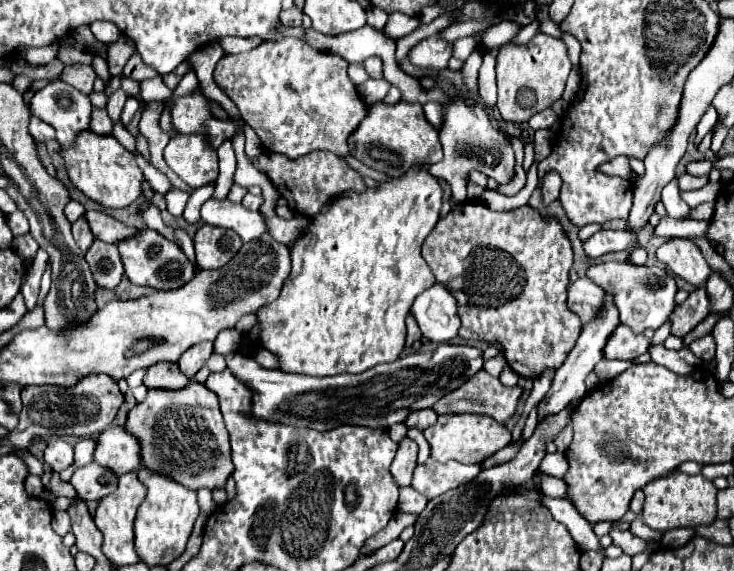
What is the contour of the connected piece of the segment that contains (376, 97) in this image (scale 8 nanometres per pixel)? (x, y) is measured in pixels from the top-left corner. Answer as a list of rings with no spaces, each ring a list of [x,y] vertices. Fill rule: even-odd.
[[[368,79],[357,87],[361,99],[367,104],[374,104],[382,101],[389,89],[390,84],[386,80]]]

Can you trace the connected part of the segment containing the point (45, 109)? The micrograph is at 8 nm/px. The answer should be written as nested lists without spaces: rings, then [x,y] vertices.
[[[61,78],[49,80],[47,86],[37,90],[29,102],[29,108],[33,116],[41,118],[57,130],[57,140],[61,146],[71,144],[75,132],[89,128],[89,96],[65,84]]]

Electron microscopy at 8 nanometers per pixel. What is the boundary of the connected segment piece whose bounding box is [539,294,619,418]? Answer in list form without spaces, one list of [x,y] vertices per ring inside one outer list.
[[[607,294],[605,298],[605,304],[603,308],[599,310],[599,316],[595,318],[595,322],[591,322],[587,328],[583,328],[575,348],[569,352],[567,360],[563,362],[563,366],[557,368],[557,374],[555,374],[555,380],[553,380],[553,386],[551,386],[551,392],[547,392],[547,396],[541,400],[539,404],[539,418],[547,416],[547,414],[555,414],[559,412],[563,406],[569,406],[573,400],[579,400],[581,396],[587,394],[587,388],[585,388],[585,378],[587,374],[595,368],[595,364],[603,358],[603,344],[607,342],[607,336],[617,328],[619,324],[619,314],[617,314],[617,308],[615,308],[615,302],[611,300],[611,294]]]

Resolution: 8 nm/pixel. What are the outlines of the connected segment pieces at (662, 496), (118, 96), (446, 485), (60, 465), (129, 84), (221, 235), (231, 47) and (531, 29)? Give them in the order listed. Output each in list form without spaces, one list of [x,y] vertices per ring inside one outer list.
[[[675,470],[669,476],[663,476],[647,484],[643,492],[645,492],[645,506],[641,512],[641,520],[657,532],[667,532],[681,526],[709,526],[715,522],[717,488],[701,474],[687,476]]]
[[[117,90],[117,92],[109,98],[109,102],[107,102],[107,112],[109,112],[109,116],[113,118],[113,122],[119,122],[119,116],[121,116],[121,110],[123,110],[125,100],[127,100],[127,94],[125,94],[123,90]]]
[[[429,458],[425,464],[415,468],[411,486],[423,496],[435,498],[451,488],[471,482],[481,470],[483,470],[481,463],[461,464],[453,460],[440,463]]]
[[[55,438],[55,440],[47,442],[45,462],[51,466],[52,470],[63,471],[63,468],[71,466],[71,460],[73,460],[73,446],[71,444],[67,444],[61,438]]]
[[[121,76],[121,88],[129,94],[129,96],[135,97],[139,100],[140,109],[143,105],[144,101],[140,96],[140,86],[137,80],[133,80],[133,78],[127,78],[127,76]]]
[[[203,224],[195,236],[195,256],[199,270],[213,270],[225,266],[243,246],[243,240],[233,230],[225,230],[219,226]]]
[[[257,36],[255,38],[223,38],[221,40],[221,46],[225,50],[225,54],[241,54],[241,52],[247,52],[255,46],[259,46],[263,40]]]
[[[535,18],[531,24],[527,24],[527,26],[519,32],[519,36],[515,36],[515,38],[513,38],[513,42],[517,42],[517,44],[527,42],[533,34],[537,34],[537,32],[539,32],[539,26],[541,26],[541,20],[539,20],[539,18]]]

